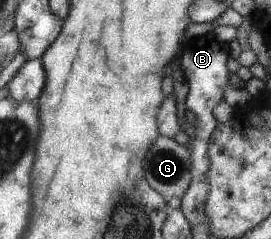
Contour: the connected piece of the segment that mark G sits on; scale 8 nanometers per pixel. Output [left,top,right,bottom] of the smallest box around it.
[142,135,190,199]

